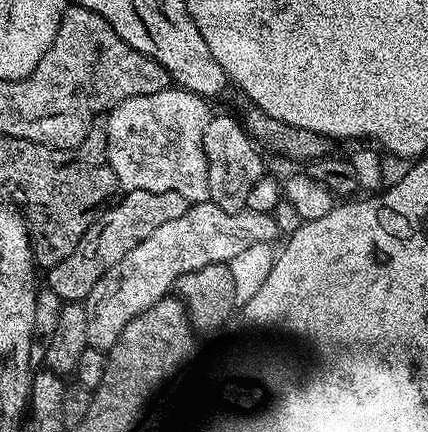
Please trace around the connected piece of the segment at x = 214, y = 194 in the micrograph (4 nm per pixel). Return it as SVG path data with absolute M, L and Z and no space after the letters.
M214 114L206 126L204 135L208 200L222 206L222 210L227 212L241 211L247 205L254 182L258 182L258 178L266 174L264 160L260 157L259 150L255 148L257 145L253 137L244 128L243 130L234 117Z

